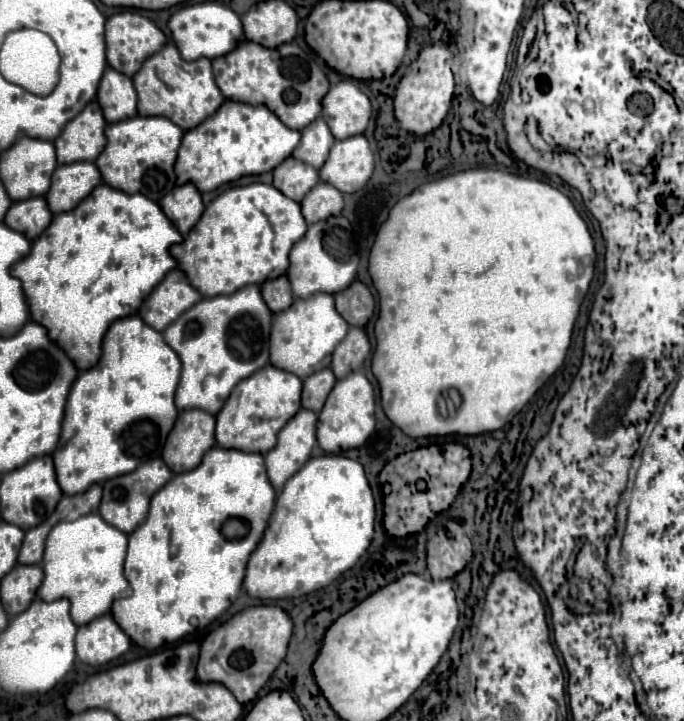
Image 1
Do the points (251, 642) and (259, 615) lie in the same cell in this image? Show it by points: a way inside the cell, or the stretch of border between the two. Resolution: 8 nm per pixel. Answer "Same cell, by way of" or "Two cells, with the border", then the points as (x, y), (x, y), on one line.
Same cell, by way of (256, 628)

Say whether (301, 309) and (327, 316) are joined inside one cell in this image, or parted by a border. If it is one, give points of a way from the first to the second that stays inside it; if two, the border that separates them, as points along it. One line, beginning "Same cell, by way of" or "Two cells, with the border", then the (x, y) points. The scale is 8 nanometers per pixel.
Same cell, by way of (308, 324)

